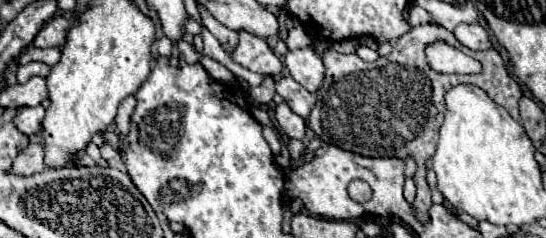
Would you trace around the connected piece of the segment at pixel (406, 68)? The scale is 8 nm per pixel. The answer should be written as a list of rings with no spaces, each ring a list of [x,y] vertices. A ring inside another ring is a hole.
[[[427,23],[427,25],[417,25],[413,27],[409,33],[405,33],[393,47],[391,55],[387,57],[379,57],[375,63],[367,63],[363,59],[359,59],[355,53],[353,55],[341,55],[333,49],[325,51],[321,55],[323,59],[323,65],[325,65],[325,77],[323,77],[323,83],[321,83],[321,89],[317,91],[317,103],[315,107],[311,109],[311,115],[307,119],[307,125],[309,129],[317,135],[317,139],[321,139],[325,145],[337,145],[345,151],[351,151],[351,153],[357,153],[357,155],[363,155],[363,157],[399,157],[399,159],[405,159],[405,157],[413,157],[415,163],[419,165],[417,169],[417,175],[415,175],[415,183],[419,185],[417,189],[417,217],[421,221],[427,221],[427,209],[431,205],[431,189],[427,185],[427,169],[425,169],[425,161],[429,157],[433,157],[435,153],[435,147],[437,147],[437,139],[439,139],[439,125],[443,123],[443,119],[439,121],[439,117],[443,117],[445,113],[445,99],[443,99],[443,93],[457,85],[457,83],[473,83],[477,87],[481,87],[497,105],[505,107],[509,111],[509,115],[519,121],[519,111],[517,111],[517,103],[521,99],[521,87],[519,83],[507,73],[505,69],[505,63],[501,59],[501,55],[495,51],[495,49],[487,49],[487,51],[471,51],[471,49],[465,49],[455,37],[451,31],[439,27],[439,25],[433,25],[433,23]],[[437,39],[445,39],[447,45],[451,47],[457,47],[459,51],[471,55],[473,59],[477,59],[481,65],[483,65],[483,71],[481,73],[475,73],[475,75],[447,75],[447,73],[437,73],[431,69],[431,65],[427,63],[427,57],[423,57],[423,47],[427,49],[431,43],[435,43]]]

